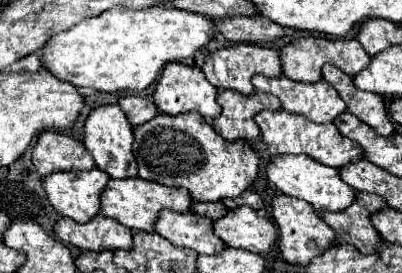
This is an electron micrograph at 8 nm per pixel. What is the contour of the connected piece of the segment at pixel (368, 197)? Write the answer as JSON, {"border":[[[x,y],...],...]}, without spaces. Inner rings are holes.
{"border":[[[357,192],[355,202],[341,212],[323,212],[321,218],[335,232],[337,242],[347,242],[355,246],[361,254],[371,254],[381,242],[379,234],[371,226],[371,214],[385,208],[377,194]]]}

